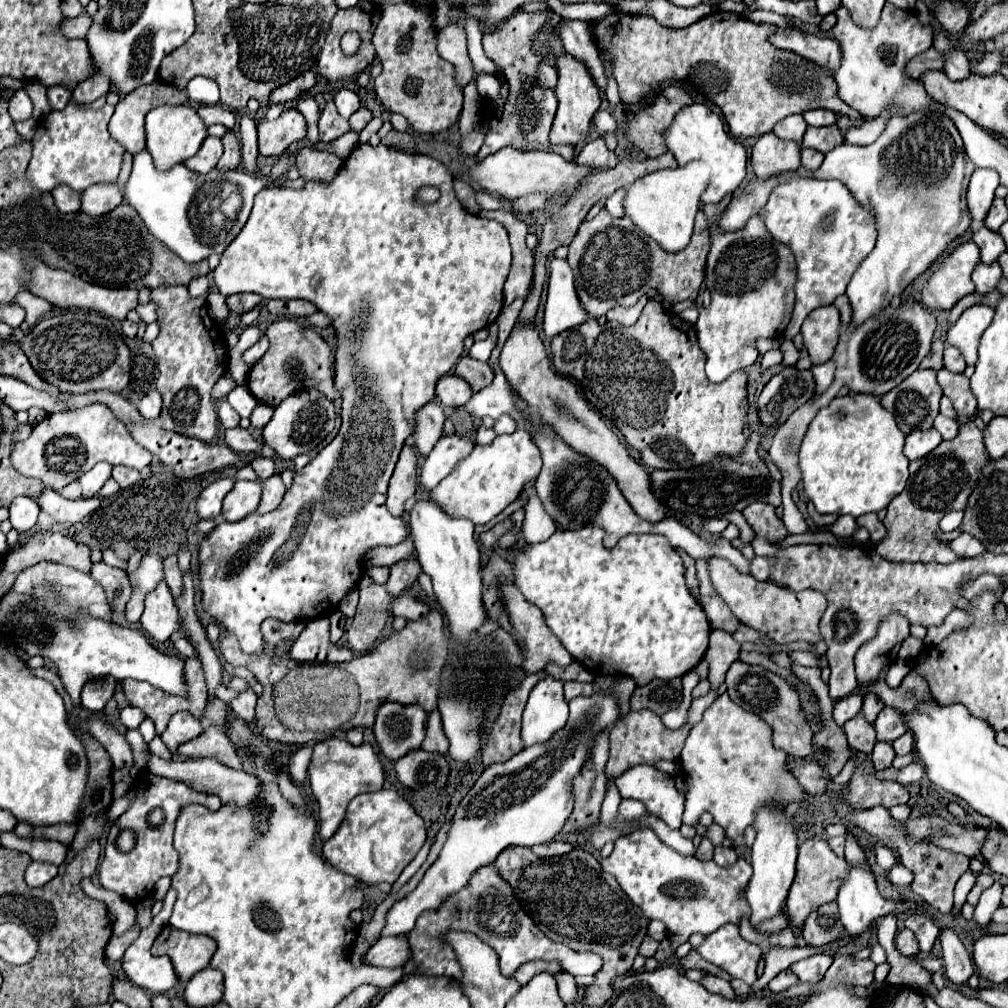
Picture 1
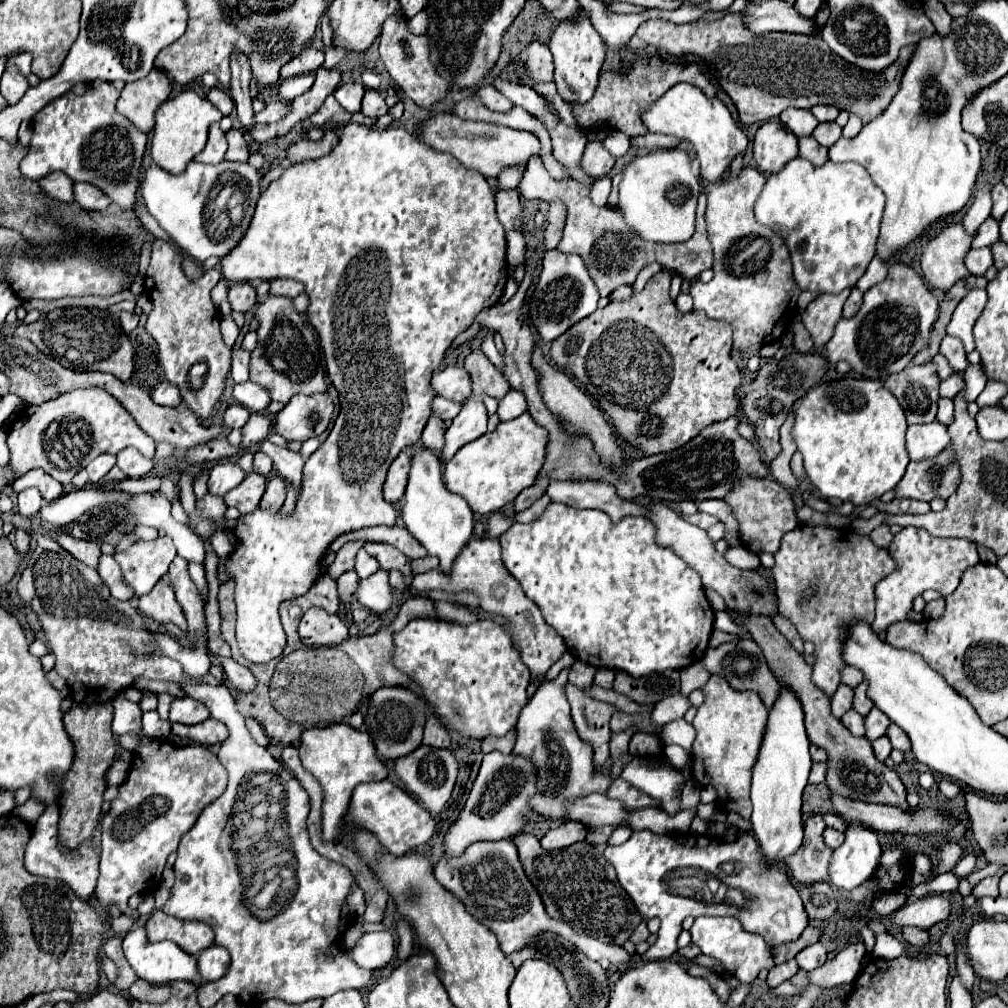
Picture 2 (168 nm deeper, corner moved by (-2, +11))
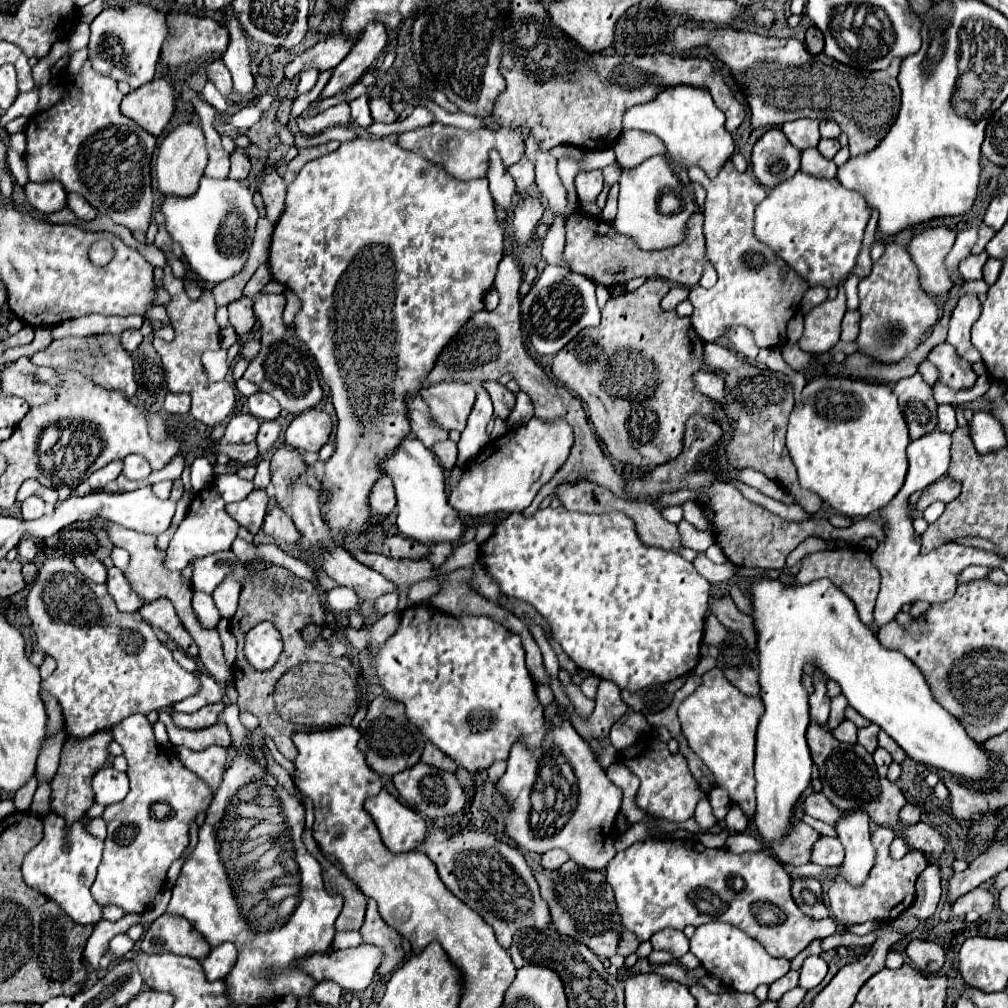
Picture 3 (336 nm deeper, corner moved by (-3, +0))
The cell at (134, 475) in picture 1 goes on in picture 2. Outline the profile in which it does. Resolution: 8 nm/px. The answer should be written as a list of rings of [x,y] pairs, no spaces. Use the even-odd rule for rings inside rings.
[[[125,448],[117,454],[117,466],[127,474],[127,478],[143,478],[151,472],[153,460],[143,458],[137,448]]]

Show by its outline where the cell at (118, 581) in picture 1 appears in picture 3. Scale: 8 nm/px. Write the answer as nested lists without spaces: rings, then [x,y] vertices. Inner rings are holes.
[[[116,567],[108,569],[106,585],[108,585],[108,593],[114,597],[120,611],[132,613],[142,607],[142,601],[138,599],[136,591],[132,589],[132,585],[128,583],[128,579],[124,577],[124,573],[120,569],[116,569]]]

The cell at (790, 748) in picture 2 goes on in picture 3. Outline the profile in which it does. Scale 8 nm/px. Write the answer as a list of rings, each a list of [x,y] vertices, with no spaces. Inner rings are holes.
[[[758,579],[752,583],[750,593],[754,605],[752,617],[758,631],[760,687],[762,687],[762,701],[766,705],[766,711],[758,723],[756,765],[754,765],[754,775],[756,775],[754,825],[762,845],[770,847],[772,843],[782,841],[788,835],[794,807],[800,795],[806,791],[806,787],[810,787],[810,771],[814,763],[806,740],[806,731],[810,723],[809,694],[800,683],[804,663],[820,665],[827,678],[836,681],[842,687],[842,693],[846,695],[850,707],[854,707],[868,721],[880,725],[882,731],[886,731],[916,763],[924,763],[928,767],[952,773],[972,783],[980,783],[992,777],[994,773],[992,755],[984,751],[966,733],[964,725],[958,719],[952,719],[952,715],[934,699],[924,675],[916,665],[912,665],[908,657],[880,645],[870,627],[866,627],[860,621],[854,603],[840,589],[836,589],[830,583],[830,579],[818,579],[802,587],[786,585],[782,581],[772,581],[772,579]]]

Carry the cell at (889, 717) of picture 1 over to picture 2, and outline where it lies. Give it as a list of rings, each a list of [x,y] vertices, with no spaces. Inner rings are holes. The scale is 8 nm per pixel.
[[[873,708],[869,712],[869,716],[865,718],[865,736],[867,736],[867,740],[873,742],[873,740],[881,738],[889,724],[891,724],[891,720],[887,720],[887,716],[883,716],[883,712]]]

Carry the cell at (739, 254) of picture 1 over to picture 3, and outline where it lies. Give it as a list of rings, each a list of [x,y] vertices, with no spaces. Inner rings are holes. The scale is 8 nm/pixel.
[[[732,161],[714,179],[708,179],[700,167],[688,167],[688,175],[706,189],[704,237],[708,259],[718,273],[718,283],[712,289],[690,289],[694,331],[714,343],[728,327],[744,325],[754,331],[758,347],[774,349],[786,343],[786,325],[796,315],[808,283],[754,235],[754,207],[768,195],[768,187],[756,183],[750,173],[738,173]]]

